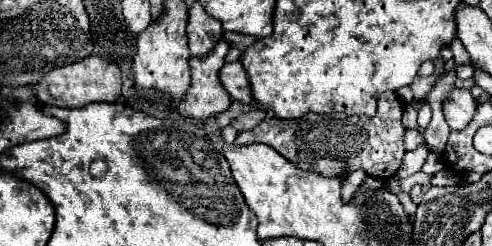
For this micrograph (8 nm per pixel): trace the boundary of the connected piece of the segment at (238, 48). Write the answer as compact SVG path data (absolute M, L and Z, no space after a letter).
M223 32L223 40L229 42L229 52L227 52L227 56L225 56L225 62L235 62L235 60L239 60L241 52L255 42L253 36L235 34L235 32Z

